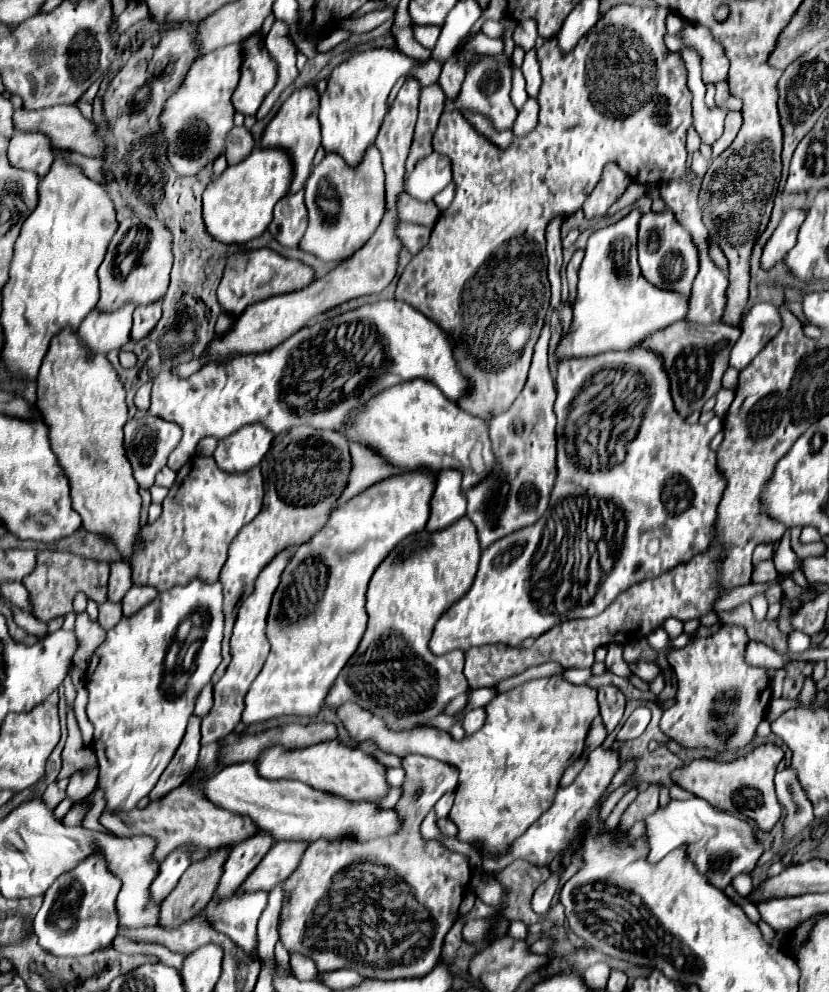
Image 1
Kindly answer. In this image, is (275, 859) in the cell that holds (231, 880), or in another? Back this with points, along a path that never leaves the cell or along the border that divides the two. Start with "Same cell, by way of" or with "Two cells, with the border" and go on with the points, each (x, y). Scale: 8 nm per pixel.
Two cells, with the border (235, 894), (242, 885), (242, 882), (246, 880), (254, 871), (254, 868), (262, 861), (262, 858), (266, 856), (269, 849), (275, 844), (275, 841)

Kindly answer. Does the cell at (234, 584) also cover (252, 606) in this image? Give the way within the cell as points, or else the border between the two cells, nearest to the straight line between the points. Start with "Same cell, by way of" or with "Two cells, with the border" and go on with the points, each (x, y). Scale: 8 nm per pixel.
Two cells, with the border (231, 657), (229, 641), (232, 637), (233, 627), (242, 602), (254, 591), (255, 581), (260, 572), (279, 553)

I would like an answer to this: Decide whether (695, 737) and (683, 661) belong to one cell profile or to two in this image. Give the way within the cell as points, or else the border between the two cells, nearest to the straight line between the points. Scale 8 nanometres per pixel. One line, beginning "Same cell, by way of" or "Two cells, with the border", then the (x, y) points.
Same cell, by way of (702, 710), (698, 669), (689, 672)

